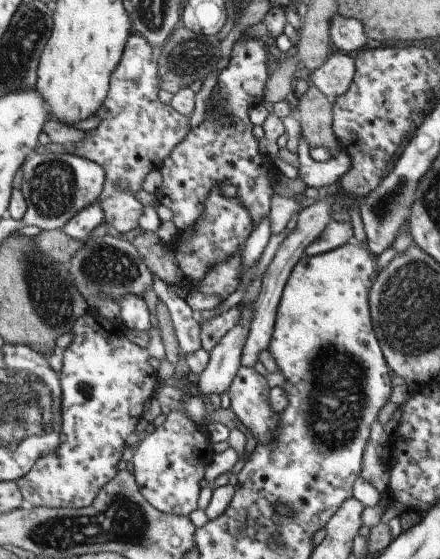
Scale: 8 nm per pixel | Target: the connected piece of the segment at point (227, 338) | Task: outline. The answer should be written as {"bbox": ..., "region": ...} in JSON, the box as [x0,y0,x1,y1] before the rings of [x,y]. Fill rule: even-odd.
{"bbox":[199,306,251,399],"region":[[[251,306],[241,309],[239,323],[225,331],[212,352],[206,370],[199,376],[199,392],[209,399],[212,394],[222,394],[228,390],[236,371],[239,369],[241,350],[248,334]]]}

